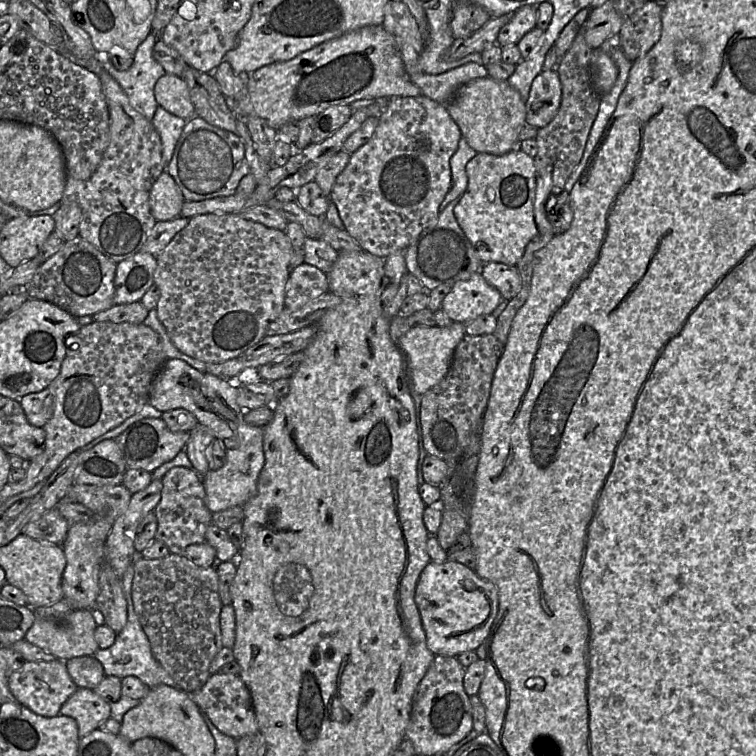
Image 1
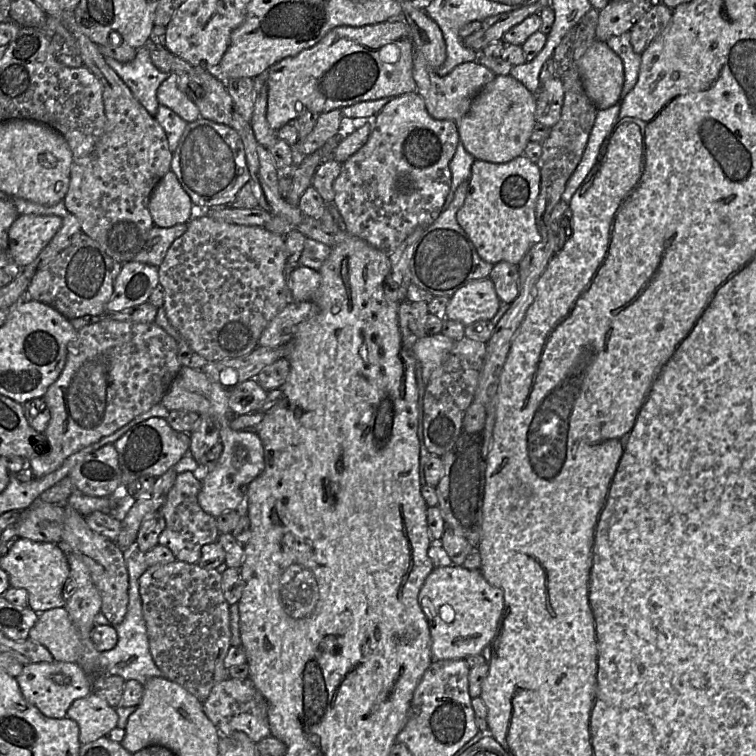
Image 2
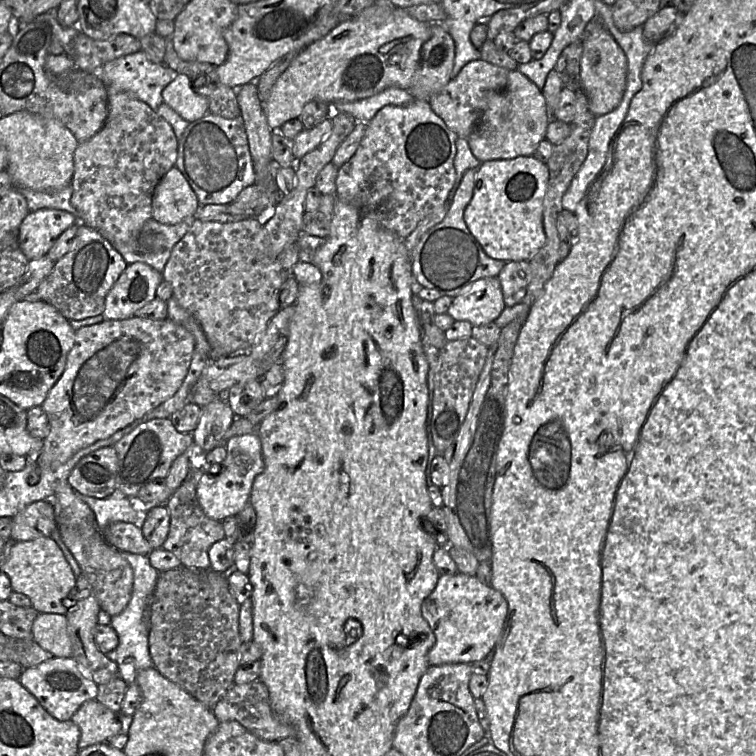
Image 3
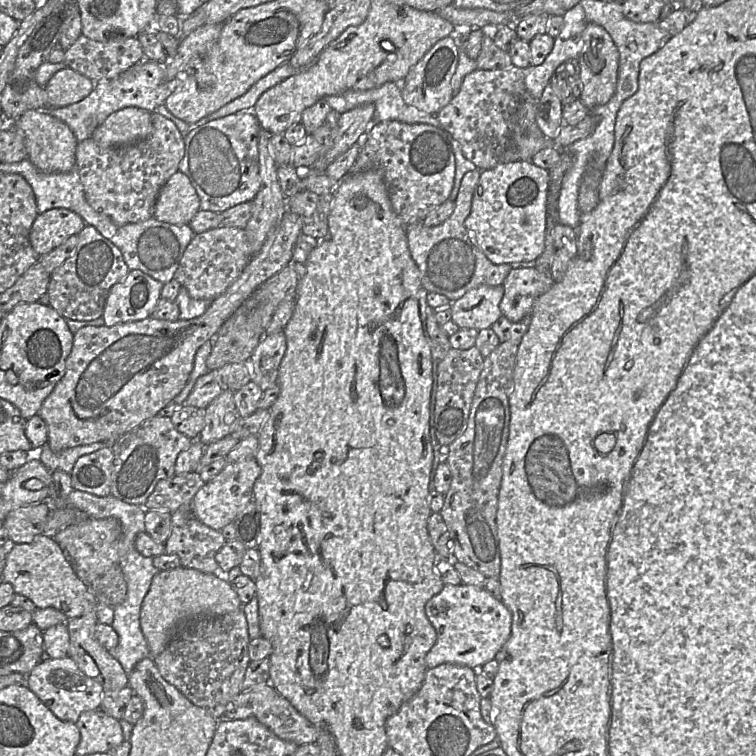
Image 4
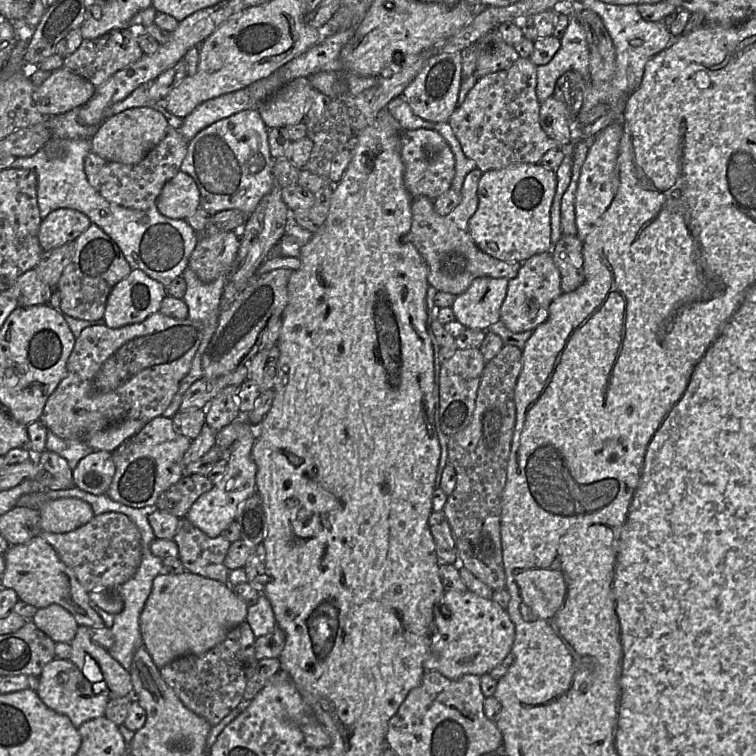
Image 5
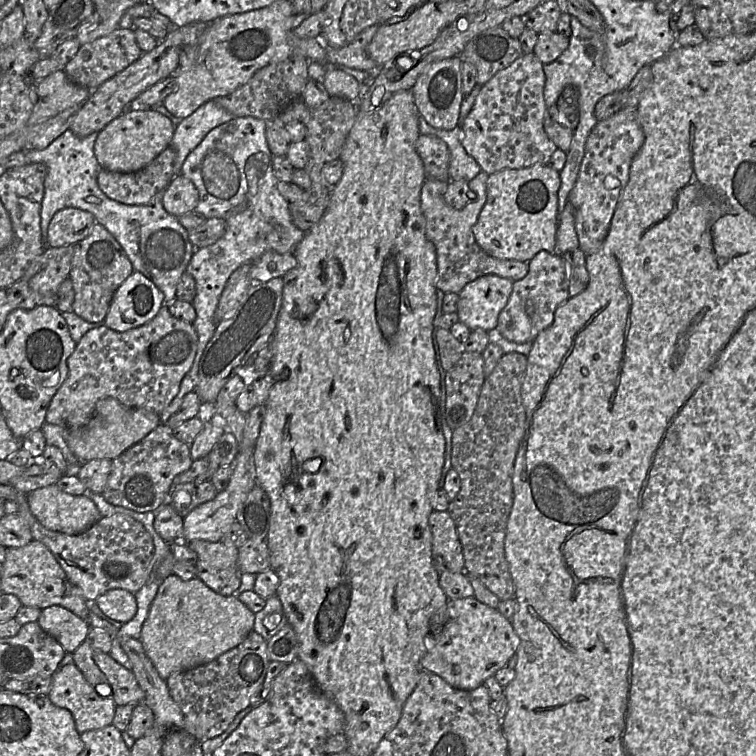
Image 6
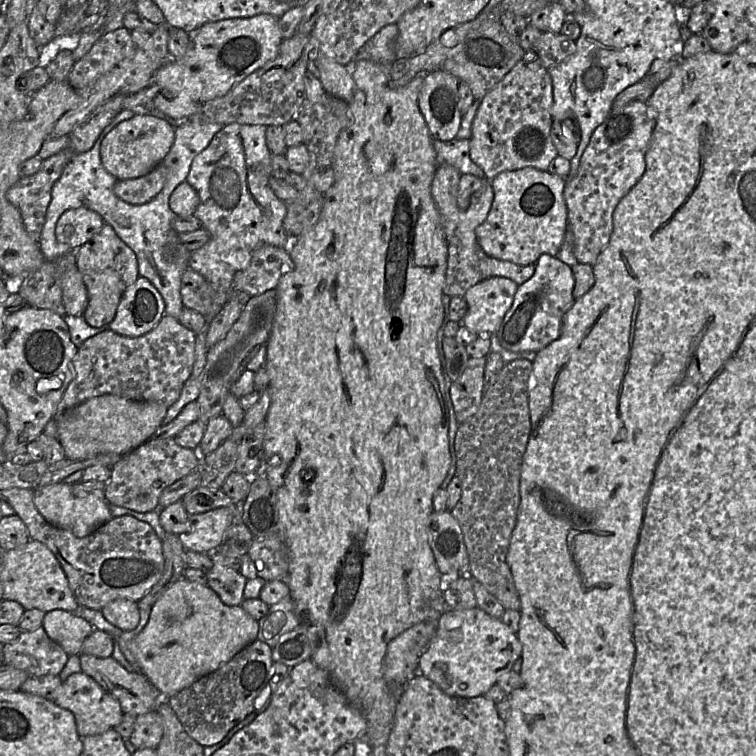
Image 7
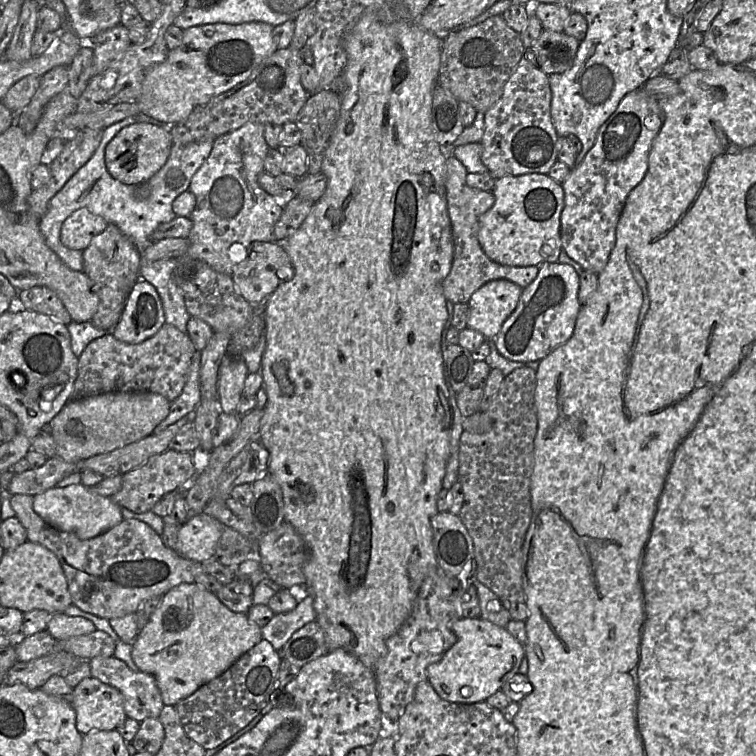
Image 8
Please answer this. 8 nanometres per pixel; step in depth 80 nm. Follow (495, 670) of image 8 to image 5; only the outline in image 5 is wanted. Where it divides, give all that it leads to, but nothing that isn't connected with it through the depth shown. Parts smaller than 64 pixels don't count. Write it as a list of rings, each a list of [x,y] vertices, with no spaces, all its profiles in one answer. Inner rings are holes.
[[[469,590],[445,591],[433,607],[431,651],[423,667],[425,671],[438,671],[451,680],[467,674],[489,674],[511,652],[514,639],[514,624],[508,612],[495,601]]]

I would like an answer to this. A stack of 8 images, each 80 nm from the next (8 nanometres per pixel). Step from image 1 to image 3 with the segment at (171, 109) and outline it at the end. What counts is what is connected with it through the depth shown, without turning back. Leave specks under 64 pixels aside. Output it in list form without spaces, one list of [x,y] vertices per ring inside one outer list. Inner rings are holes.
[[[179,74],[162,92],[163,103],[187,122],[196,121],[209,113],[209,101],[197,94],[187,75]]]

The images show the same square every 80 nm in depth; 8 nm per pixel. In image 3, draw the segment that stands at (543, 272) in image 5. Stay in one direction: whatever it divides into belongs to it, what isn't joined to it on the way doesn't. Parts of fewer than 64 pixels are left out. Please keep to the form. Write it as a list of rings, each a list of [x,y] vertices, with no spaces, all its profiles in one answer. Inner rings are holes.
[[[507,262],[497,276],[505,307],[522,303],[531,277],[529,262]]]

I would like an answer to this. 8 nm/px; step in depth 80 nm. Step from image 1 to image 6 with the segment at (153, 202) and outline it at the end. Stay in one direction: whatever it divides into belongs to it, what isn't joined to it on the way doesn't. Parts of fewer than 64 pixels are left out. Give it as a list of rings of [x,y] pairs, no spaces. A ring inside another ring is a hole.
[[[176,175],[164,190],[163,207],[175,217],[193,212],[199,203],[199,193],[191,180]]]

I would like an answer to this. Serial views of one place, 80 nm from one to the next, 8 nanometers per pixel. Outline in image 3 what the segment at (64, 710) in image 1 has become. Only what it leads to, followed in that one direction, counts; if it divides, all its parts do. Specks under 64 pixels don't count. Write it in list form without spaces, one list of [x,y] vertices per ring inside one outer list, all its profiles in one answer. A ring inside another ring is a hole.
[[[97,699],[84,702],[71,721],[80,729],[79,750],[108,743],[112,737],[121,733],[119,714],[109,710]]]

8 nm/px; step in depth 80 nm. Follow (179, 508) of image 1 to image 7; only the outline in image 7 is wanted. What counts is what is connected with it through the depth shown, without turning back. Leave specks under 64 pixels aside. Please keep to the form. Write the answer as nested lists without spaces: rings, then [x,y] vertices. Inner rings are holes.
[[[218,550],[208,554],[213,562],[212,568],[206,572],[207,585],[216,592],[221,601],[228,606],[239,606],[244,600],[244,588],[247,578],[242,573],[241,557],[227,557]]]

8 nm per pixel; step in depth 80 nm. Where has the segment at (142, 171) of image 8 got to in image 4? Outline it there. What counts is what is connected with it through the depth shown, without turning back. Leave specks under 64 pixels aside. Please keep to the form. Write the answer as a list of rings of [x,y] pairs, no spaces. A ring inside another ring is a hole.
[[[125,107],[111,113],[93,132],[92,139],[101,147],[134,144],[152,131],[151,112],[138,107]]]

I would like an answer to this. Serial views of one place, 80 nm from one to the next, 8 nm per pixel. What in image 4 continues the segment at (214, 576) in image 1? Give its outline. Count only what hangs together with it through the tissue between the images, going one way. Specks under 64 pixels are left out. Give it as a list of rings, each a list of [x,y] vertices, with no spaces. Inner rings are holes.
[[[242,609],[221,616],[196,616],[180,621],[162,653],[154,657],[161,676],[191,703],[218,720],[241,692],[251,662],[248,624]]]

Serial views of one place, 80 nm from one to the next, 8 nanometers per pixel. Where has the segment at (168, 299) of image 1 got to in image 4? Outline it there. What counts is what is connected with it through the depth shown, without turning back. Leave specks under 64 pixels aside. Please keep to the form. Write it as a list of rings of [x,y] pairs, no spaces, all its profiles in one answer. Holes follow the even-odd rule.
[[[219,226],[194,234],[179,262],[174,279],[192,298],[214,300],[239,277],[250,259],[251,253],[245,230]]]

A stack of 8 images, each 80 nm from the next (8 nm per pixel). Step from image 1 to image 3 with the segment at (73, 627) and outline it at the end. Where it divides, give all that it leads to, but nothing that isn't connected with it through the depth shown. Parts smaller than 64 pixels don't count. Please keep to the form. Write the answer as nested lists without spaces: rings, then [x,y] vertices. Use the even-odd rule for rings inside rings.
[[[39,613],[32,626],[31,638],[53,657],[72,656],[66,615]]]

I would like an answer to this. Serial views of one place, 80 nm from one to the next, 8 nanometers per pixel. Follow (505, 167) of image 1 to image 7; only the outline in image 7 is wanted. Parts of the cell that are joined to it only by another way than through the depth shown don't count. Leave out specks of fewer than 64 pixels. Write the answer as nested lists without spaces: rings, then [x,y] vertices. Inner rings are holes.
[[[532,167],[505,171],[491,180],[493,202],[486,219],[476,228],[476,238],[486,255],[518,265],[535,264],[542,254],[557,256],[567,230],[567,209],[563,198],[566,179]]]

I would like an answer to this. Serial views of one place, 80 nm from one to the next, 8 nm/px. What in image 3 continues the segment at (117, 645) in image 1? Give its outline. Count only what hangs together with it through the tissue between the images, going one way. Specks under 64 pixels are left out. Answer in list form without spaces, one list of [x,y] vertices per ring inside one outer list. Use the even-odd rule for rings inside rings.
[[[126,551],[120,552],[132,568],[133,587],[130,601],[125,609],[120,614],[111,617],[110,625],[117,632],[119,643],[106,656],[117,664],[119,678],[129,685],[135,684],[140,670],[154,667],[149,650],[149,605],[160,571],[151,566],[148,555],[134,554]]]

